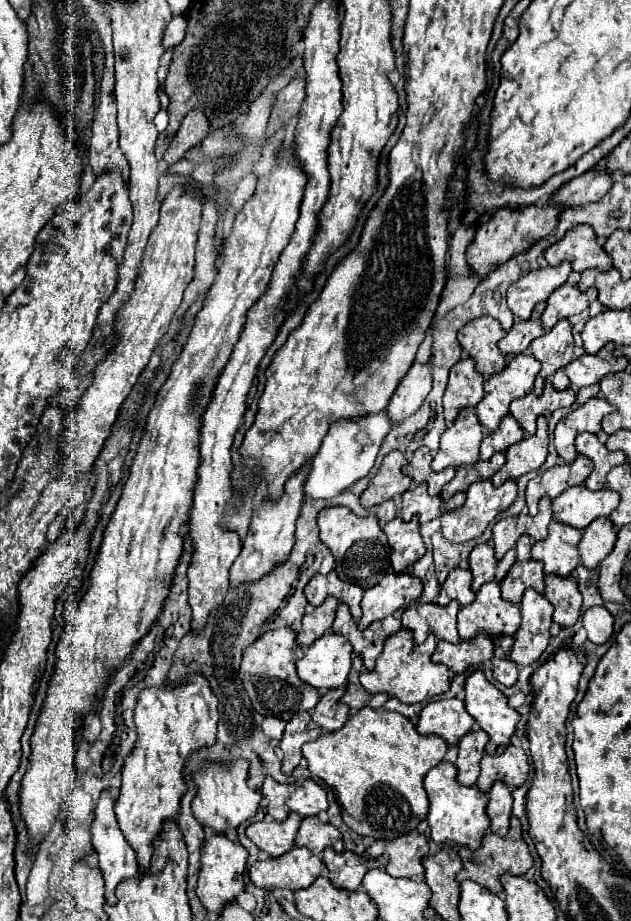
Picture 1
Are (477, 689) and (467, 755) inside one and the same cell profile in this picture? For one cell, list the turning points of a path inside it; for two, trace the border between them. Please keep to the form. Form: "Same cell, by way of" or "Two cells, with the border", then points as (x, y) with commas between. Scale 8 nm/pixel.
Two cells, with the border (476, 727), (479, 727), (481, 730), (484, 730), (490, 736), (490, 742), (489, 745), (486, 747), (485, 754)

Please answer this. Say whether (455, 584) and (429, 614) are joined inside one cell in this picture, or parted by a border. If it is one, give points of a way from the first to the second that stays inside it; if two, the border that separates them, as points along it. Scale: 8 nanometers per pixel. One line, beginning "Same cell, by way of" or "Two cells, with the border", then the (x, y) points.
Two cells, with the border (436, 602), (438, 605), (440, 605), (440, 607), (446, 607), (446, 605), (450, 604), (450, 601), (457, 601), (460, 604), (461, 608)

